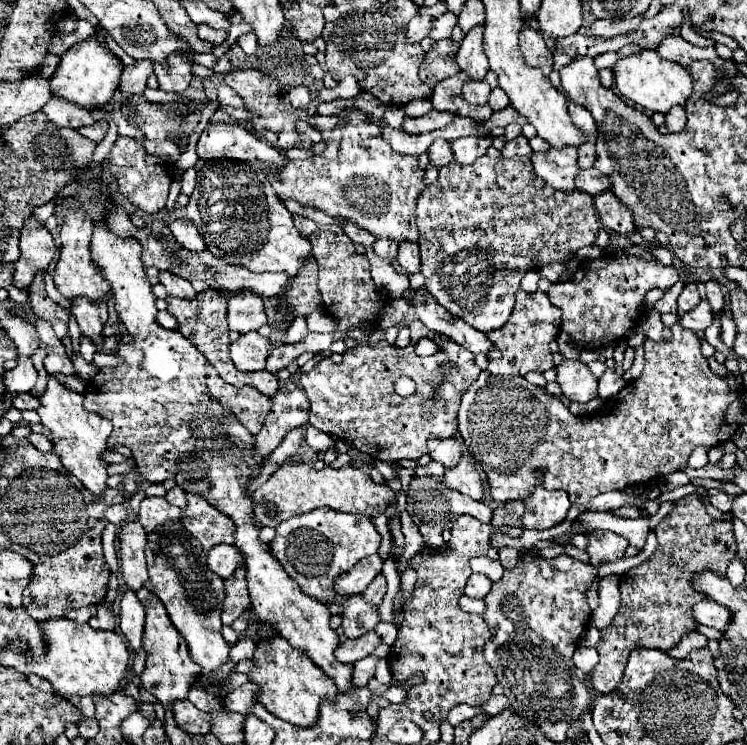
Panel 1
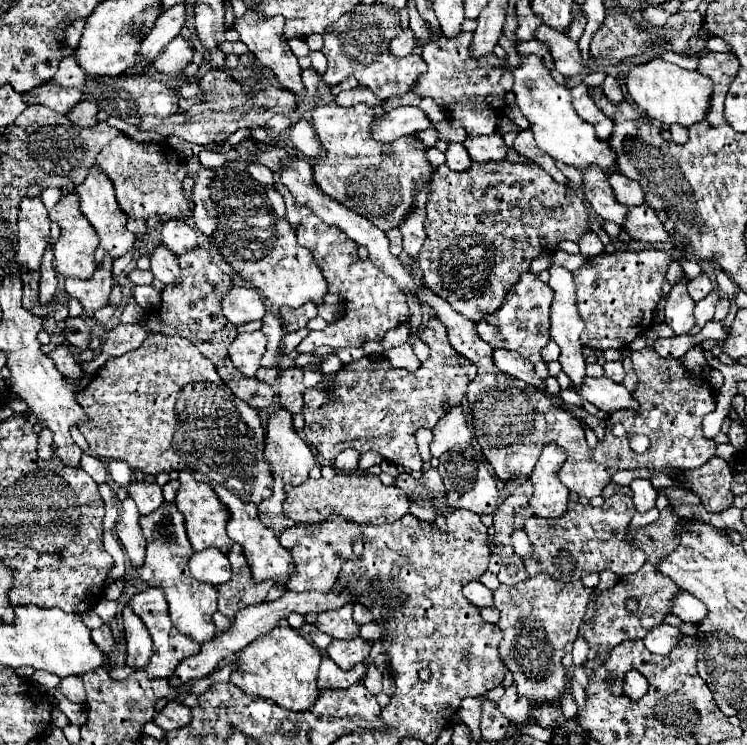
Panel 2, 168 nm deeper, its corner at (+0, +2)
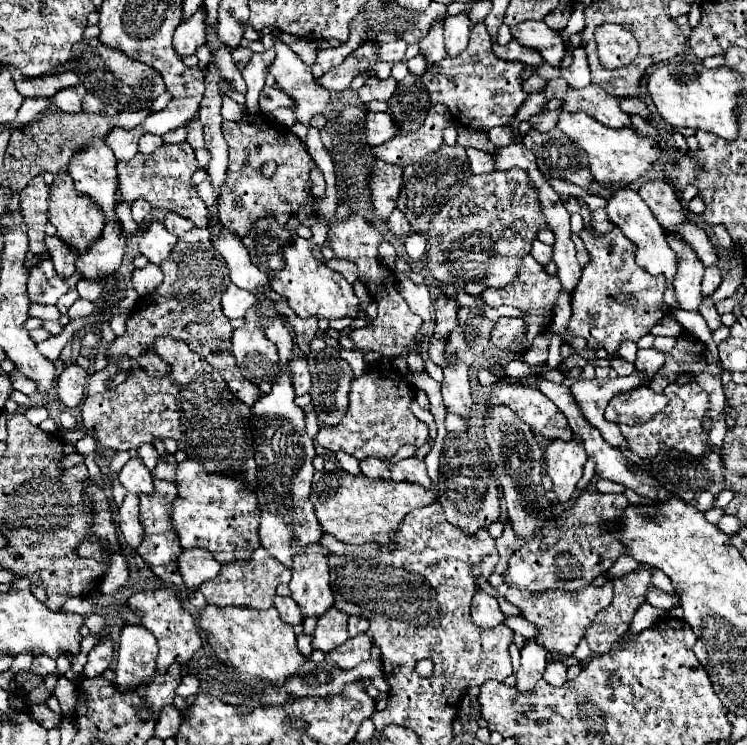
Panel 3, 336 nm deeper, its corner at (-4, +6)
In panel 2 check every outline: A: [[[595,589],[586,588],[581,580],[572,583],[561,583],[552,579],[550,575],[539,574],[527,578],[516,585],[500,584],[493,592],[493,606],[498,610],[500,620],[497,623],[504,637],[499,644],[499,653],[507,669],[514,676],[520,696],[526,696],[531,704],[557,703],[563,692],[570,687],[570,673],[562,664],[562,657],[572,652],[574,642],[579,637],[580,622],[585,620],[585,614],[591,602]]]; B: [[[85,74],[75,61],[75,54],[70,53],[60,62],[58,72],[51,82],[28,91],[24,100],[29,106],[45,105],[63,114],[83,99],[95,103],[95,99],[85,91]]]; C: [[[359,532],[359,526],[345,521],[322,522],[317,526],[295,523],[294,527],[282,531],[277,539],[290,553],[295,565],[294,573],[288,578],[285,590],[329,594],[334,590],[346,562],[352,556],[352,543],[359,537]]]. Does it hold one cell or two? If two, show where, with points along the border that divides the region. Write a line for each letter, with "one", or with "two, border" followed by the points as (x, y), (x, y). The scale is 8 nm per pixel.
A: one
B: two, border (51, 82), (54, 81), (66, 87), (76, 87), (84, 98)
C: one

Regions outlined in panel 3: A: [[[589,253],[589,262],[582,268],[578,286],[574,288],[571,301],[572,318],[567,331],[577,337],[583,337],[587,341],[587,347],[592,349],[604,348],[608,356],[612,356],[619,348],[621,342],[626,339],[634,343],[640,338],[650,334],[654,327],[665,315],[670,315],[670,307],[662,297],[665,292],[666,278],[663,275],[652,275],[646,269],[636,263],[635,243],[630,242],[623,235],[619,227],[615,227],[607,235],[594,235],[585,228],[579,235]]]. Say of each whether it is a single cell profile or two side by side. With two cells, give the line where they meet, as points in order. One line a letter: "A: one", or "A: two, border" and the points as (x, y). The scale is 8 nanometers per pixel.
A: one

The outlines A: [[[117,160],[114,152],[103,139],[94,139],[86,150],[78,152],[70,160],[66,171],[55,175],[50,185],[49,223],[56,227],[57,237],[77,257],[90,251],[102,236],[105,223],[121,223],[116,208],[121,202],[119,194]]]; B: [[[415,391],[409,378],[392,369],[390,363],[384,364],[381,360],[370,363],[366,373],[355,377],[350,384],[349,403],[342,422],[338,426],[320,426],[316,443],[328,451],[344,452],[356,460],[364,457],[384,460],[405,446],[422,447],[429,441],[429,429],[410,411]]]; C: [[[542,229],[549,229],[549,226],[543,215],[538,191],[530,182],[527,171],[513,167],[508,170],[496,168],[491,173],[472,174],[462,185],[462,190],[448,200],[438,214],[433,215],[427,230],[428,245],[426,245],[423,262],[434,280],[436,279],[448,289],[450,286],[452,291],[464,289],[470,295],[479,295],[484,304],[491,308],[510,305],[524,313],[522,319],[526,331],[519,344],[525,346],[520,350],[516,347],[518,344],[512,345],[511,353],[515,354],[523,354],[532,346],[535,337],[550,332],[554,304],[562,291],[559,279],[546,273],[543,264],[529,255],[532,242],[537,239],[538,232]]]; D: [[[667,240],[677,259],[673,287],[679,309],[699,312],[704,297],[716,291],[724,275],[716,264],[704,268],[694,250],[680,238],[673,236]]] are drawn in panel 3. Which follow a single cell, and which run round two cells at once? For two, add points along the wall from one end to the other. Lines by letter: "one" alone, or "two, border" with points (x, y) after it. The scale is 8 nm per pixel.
A: two, border (66, 171), (72, 179), (74, 189), (79, 194), (89, 198), (99, 208), (105, 222)
B: one
C: two, border (528, 253), (518, 265), (513, 281), (508, 282), (501, 288), (488, 286), (481, 295)
D: two, border (705, 268), (700, 281), (700, 290), (704, 296)

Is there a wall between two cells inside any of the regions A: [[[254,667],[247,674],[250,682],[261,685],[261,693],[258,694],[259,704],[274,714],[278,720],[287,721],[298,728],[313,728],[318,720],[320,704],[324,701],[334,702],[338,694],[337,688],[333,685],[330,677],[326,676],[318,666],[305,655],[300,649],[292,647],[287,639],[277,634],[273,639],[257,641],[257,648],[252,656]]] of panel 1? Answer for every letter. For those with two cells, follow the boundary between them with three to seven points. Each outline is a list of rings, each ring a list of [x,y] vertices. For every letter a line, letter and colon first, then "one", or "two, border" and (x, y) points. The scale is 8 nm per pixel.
A: one

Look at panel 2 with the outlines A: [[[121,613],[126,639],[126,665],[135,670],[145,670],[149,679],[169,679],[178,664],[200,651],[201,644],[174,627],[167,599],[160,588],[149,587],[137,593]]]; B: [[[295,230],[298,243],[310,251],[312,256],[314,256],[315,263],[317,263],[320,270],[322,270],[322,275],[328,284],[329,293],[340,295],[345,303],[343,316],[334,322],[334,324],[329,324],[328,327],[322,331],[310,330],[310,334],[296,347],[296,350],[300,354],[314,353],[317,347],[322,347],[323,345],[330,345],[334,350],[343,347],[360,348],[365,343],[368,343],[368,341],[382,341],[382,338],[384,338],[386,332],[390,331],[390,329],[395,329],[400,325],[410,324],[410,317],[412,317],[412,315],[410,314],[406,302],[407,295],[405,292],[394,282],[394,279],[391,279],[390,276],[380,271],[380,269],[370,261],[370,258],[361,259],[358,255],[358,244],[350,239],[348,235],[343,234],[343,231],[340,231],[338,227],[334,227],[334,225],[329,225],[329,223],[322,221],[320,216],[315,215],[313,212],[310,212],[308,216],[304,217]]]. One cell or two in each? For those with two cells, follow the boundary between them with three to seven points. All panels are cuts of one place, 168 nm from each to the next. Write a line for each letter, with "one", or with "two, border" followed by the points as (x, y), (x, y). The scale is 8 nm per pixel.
A: two, border (126, 606), (146, 627), (152, 641), (152, 652), (145, 665), (145, 669)
B: one

